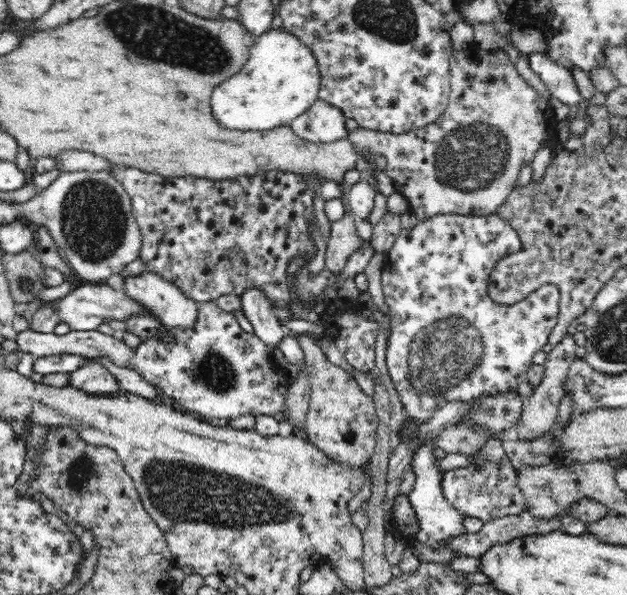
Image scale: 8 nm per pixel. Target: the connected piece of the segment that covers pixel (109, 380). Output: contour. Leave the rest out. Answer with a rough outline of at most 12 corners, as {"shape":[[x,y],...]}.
{"shape":[[88,359],[71,372],[70,386],[93,396],[116,396],[117,379]]}

